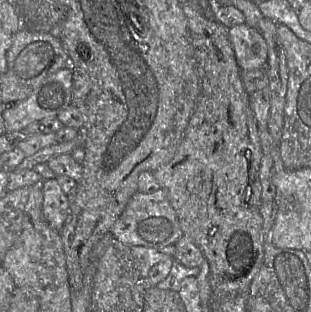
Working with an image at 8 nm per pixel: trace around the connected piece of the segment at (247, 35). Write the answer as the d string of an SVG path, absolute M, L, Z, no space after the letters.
M243 23L228 27L228 34L241 70L266 70L268 46L257 28Z

